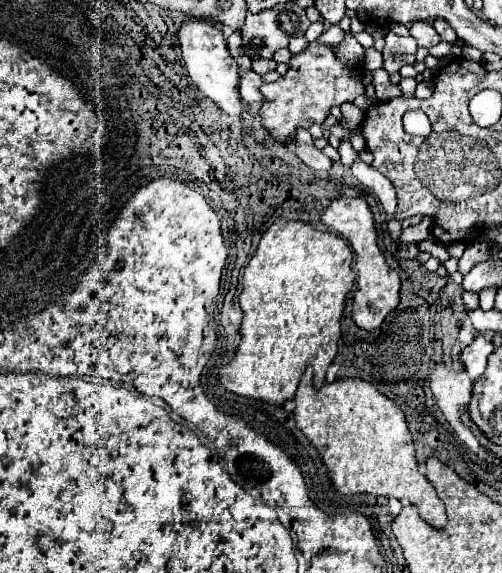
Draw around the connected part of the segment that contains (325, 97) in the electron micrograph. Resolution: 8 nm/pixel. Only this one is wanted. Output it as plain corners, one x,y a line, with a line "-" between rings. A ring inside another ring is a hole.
317,41
309,43
305,51
297,53
291,57
291,63
289,63
289,71
283,75
283,79
275,81
275,83
263,83
261,85
261,93
265,95
265,103
261,107
261,117
263,117
263,127
281,143
293,139
295,131
299,127
305,127
309,129
311,123
323,123
325,117
329,115
329,109
333,105
341,105
345,101
353,101
357,95
363,95
365,93
365,87
363,83
359,81
359,67
353,67
353,65
343,65
335,53
331,51
329,45
321,45

